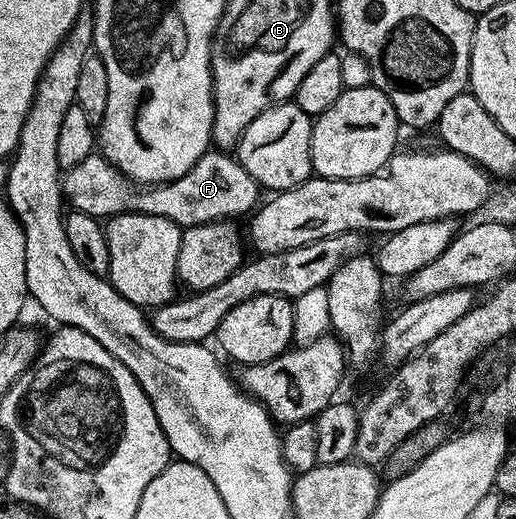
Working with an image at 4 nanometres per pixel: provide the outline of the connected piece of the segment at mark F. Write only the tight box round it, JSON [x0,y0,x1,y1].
[61,150,259,230]

